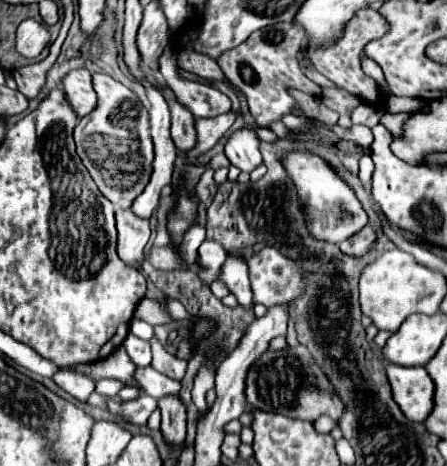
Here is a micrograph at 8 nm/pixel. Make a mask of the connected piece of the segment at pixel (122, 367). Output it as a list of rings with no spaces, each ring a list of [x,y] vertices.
[[[123,345],[117,347],[117,349],[113,351],[113,355],[109,355],[107,359],[101,359],[101,361],[93,363],[93,365],[91,365],[91,363],[89,363],[89,365],[73,365],[73,367],[69,367],[69,369],[77,371],[77,373],[83,373],[83,375],[89,375],[91,379],[97,379],[97,381],[101,381],[101,379],[117,379],[117,381],[121,381],[123,385],[141,389],[141,387],[137,385],[135,377],[133,377],[133,375],[135,375],[133,361],[127,357]]]

